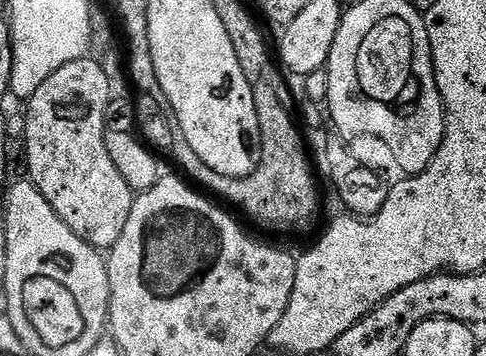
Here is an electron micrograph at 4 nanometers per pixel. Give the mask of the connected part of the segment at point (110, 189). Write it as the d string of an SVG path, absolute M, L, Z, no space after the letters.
M91 57L76 59L63 69L55 69L39 89L27 101L29 112L25 115L25 163L29 166L28 182L34 183L47 197L47 205L59 213L59 217L72 231L79 233L83 241L98 249L108 249L119 241L119 233L123 233L123 225L127 225L127 217L131 217L131 209L135 192L127 181L123 181L123 173L115 169L115 161L111 161L111 153L107 153L105 144L105 114L109 112L111 102L111 84L107 73L99 69L99 65Z

